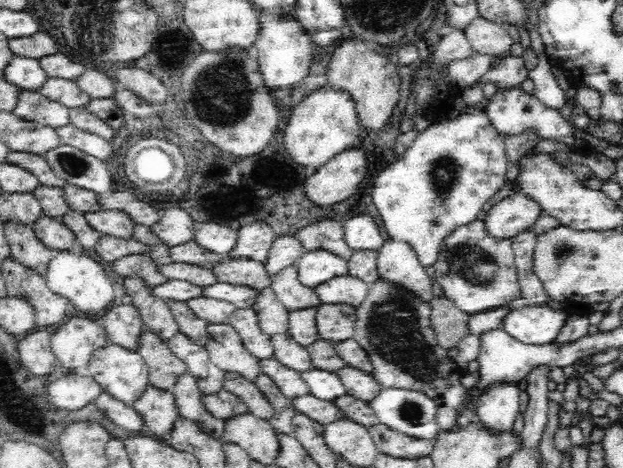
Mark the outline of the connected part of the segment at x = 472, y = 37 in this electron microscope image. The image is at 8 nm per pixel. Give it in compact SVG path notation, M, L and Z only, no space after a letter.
M478 17L464 30L473 52L496 56L506 53L513 44L503 24L494 23Z

